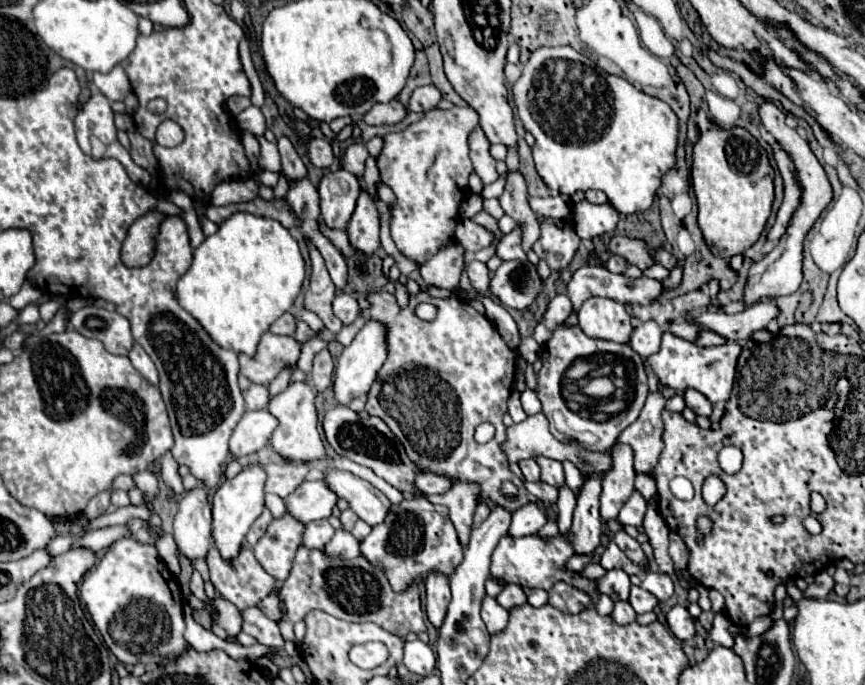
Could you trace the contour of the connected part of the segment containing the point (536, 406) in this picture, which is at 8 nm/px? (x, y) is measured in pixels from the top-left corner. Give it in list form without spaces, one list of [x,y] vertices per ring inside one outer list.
[[[529,387],[521,393],[521,403],[523,403],[523,409],[525,409],[527,415],[535,415],[535,413],[541,411],[541,403],[539,403],[535,391],[529,389]]]

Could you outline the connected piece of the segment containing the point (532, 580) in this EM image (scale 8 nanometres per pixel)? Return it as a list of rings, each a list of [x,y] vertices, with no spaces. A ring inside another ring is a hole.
[[[559,533],[551,539],[541,539],[537,535],[527,535],[527,537],[511,537],[511,535],[503,535],[497,549],[493,551],[491,557],[491,575],[493,577],[501,577],[507,583],[517,583],[523,587],[539,587],[549,591],[555,583],[563,581],[567,585],[573,585],[575,589],[591,595],[593,601],[597,601],[599,591],[597,591],[597,581],[595,579],[587,579],[581,575],[581,571],[571,571],[565,567],[567,559],[575,555],[573,549],[573,535],[569,533]]]

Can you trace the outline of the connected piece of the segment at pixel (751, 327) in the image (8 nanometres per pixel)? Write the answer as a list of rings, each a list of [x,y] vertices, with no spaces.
[[[765,299],[735,315],[713,313],[713,311],[707,311],[707,313],[693,311],[687,317],[693,317],[703,327],[727,337],[729,341],[739,341],[739,339],[749,339],[755,331],[765,329],[769,321],[775,319],[777,315],[779,315],[779,307],[773,303],[773,299]]]

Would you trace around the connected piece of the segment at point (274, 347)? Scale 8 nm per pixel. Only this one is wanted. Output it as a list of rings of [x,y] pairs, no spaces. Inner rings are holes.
[[[267,331],[261,337],[257,353],[253,357],[239,353],[241,373],[253,383],[269,385],[287,363],[297,363],[299,351],[301,345],[293,337],[273,335]]]

